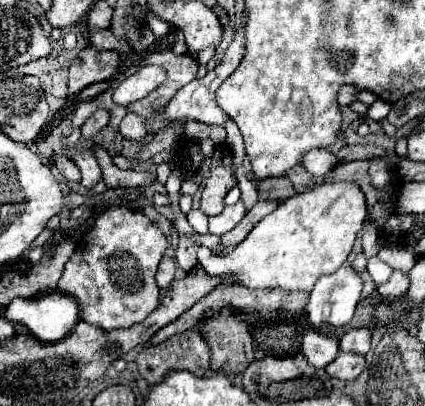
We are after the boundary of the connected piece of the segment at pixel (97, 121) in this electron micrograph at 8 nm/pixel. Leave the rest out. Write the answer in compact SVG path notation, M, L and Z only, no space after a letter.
M96 110L88 120L86 120L86 124L80 128L82 130L82 140L90 140L90 138L94 138L106 124L108 124L108 112L106 110Z

